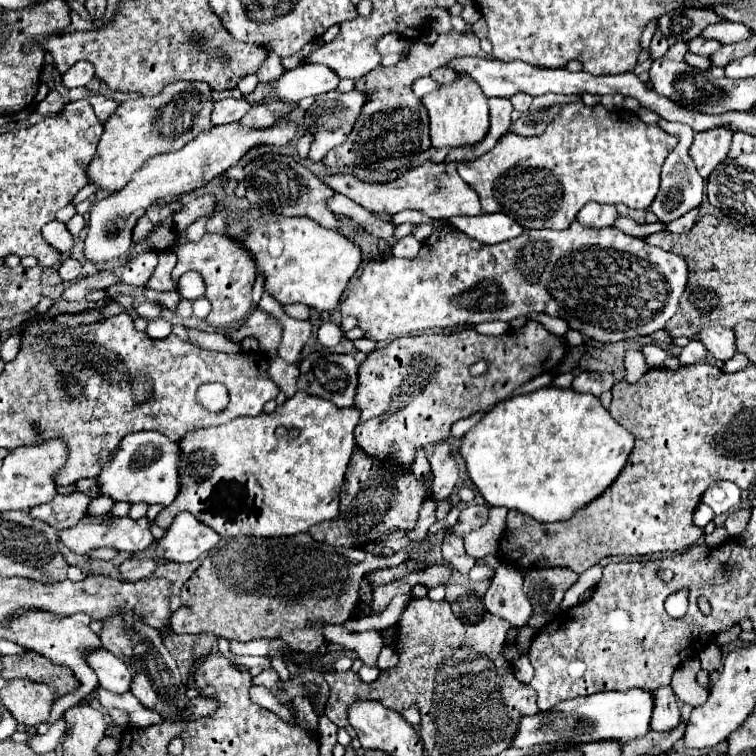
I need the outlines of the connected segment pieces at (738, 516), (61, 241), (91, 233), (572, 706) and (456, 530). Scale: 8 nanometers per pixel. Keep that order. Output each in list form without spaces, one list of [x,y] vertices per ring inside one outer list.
[[[738,510],[738,512],[732,512],[726,522],[724,522],[724,528],[728,530],[730,536],[740,536],[746,526],[748,526],[748,520],[750,520],[750,510]]]
[[[52,220],[48,222],[44,228],[42,228],[42,236],[48,244],[52,244],[54,248],[58,248],[64,256],[70,254],[70,248],[72,248],[72,234],[70,230],[66,228],[64,222],[58,222],[58,220]]]
[[[288,120],[274,124],[270,128],[240,128],[236,124],[214,126],[210,132],[200,134],[192,142],[188,142],[182,150],[160,154],[150,158],[136,176],[112,196],[96,202],[90,210],[88,236],[84,242],[84,256],[92,264],[100,264],[118,256],[128,254],[132,246],[132,228],[140,216],[144,216],[146,208],[160,200],[170,200],[172,196],[180,196],[184,192],[192,192],[196,188],[206,186],[212,178],[224,174],[230,166],[234,166],[252,146],[256,144],[274,144],[284,146],[296,134],[296,124],[288,124]]]
[[[628,690],[628,692],[598,692],[582,698],[572,698],[556,704],[548,712],[534,716],[522,716],[520,728],[510,742],[510,748],[528,750],[538,744],[560,744],[560,742],[596,742],[596,740],[618,740],[630,742],[644,736],[650,730],[652,714],[652,692]]]
[[[484,504],[466,506],[466,508],[460,512],[460,516],[458,516],[458,522],[450,528],[450,534],[462,538],[462,536],[466,536],[468,532],[474,532],[476,528],[480,528],[486,518],[488,518],[488,506],[484,506]]]

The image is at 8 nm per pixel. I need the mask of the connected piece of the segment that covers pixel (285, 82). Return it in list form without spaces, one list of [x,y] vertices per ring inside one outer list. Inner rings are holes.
[[[302,64],[294,70],[284,72],[284,76],[278,82],[272,82],[270,88],[258,84],[256,90],[248,96],[248,102],[260,104],[268,92],[274,92],[282,100],[294,102],[294,100],[302,100],[306,96],[318,96],[318,94],[330,92],[338,86],[338,82],[340,82],[340,78],[328,66]]]

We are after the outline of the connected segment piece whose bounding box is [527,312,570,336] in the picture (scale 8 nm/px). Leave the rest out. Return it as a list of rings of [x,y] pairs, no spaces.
[[[532,312],[532,314],[528,314],[527,317],[540,322],[549,332],[557,336],[564,336],[564,334],[570,330],[570,328],[568,328],[568,322],[563,318],[552,317],[542,312]]]

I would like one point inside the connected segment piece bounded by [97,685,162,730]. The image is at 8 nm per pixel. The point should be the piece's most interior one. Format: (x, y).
(139, 717)

